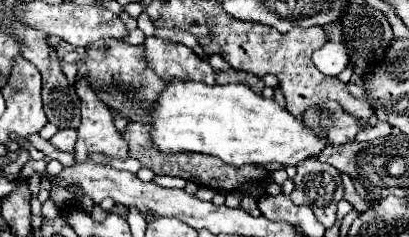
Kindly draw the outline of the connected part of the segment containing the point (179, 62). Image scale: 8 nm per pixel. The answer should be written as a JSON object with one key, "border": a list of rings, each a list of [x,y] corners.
{"border":[[[146,37],[144,53],[148,65],[166,81],[180,79],[180,81],[200,81],[206,85],[216,83],[212,65],[200,59],[186,45],[168,43],[158,37]]]}

